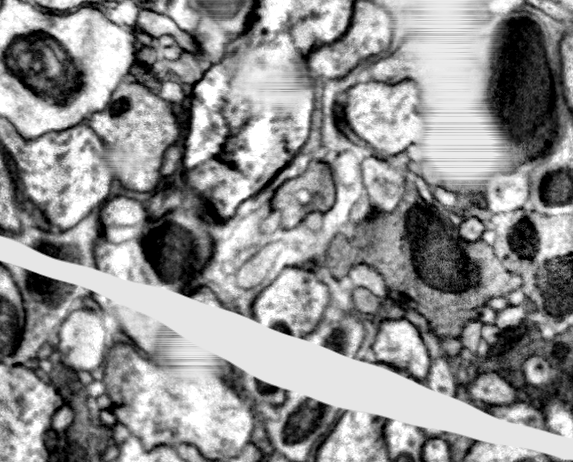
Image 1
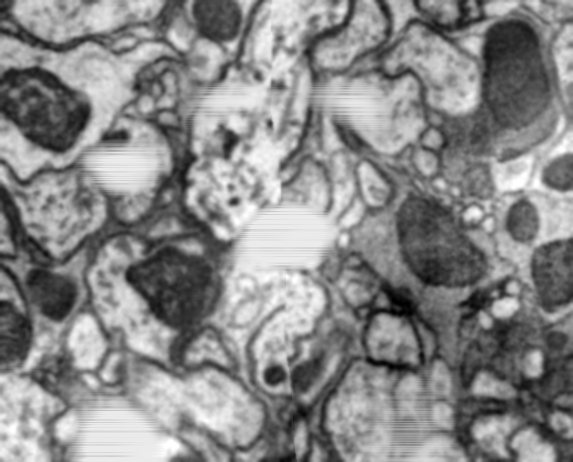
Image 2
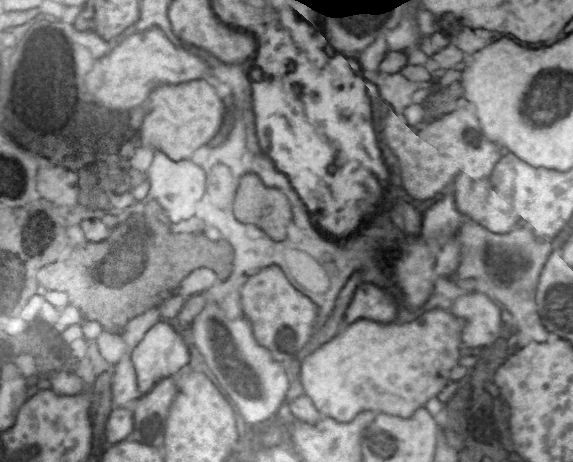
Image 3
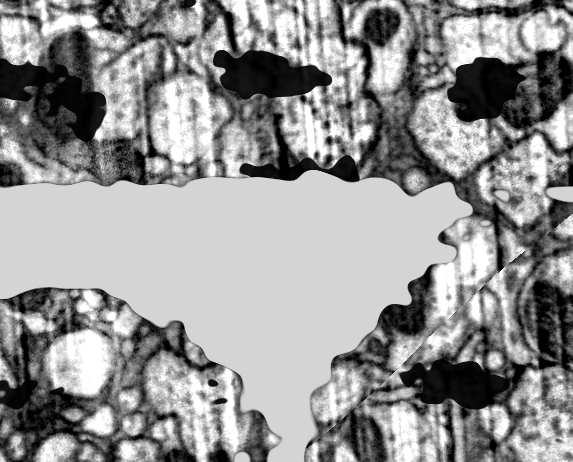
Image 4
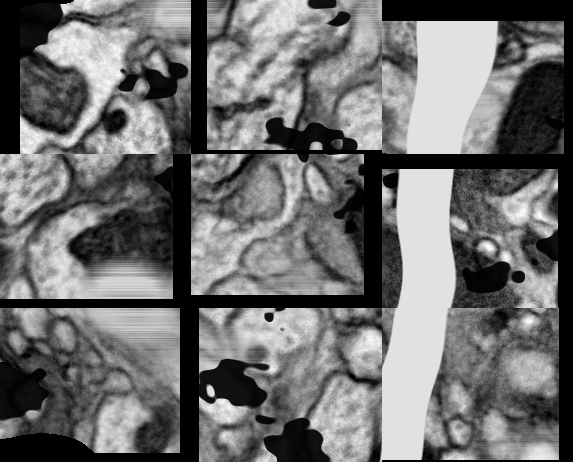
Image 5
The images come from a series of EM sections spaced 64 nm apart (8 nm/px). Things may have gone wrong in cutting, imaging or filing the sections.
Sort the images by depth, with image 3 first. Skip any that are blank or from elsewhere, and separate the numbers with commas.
3, 1, 2, 5, 4

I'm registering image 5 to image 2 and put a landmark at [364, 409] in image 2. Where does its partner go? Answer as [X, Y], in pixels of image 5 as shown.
[342, 426]

